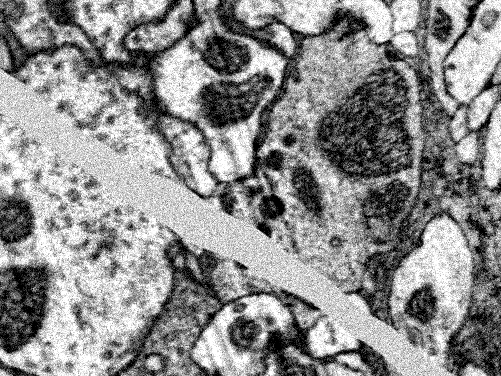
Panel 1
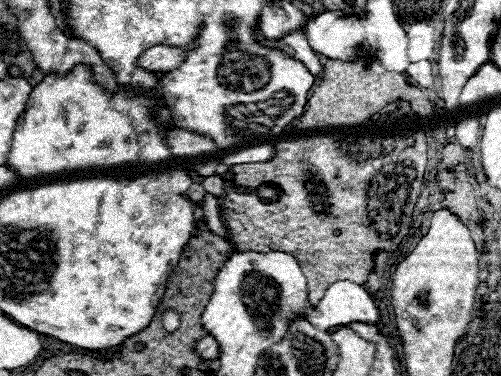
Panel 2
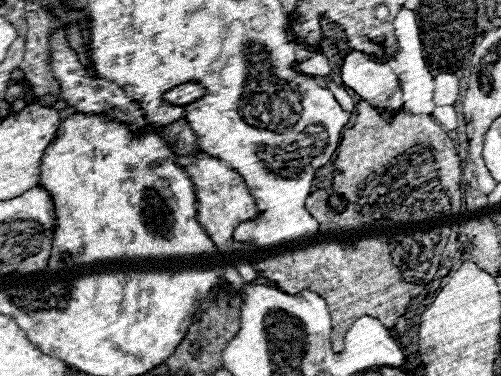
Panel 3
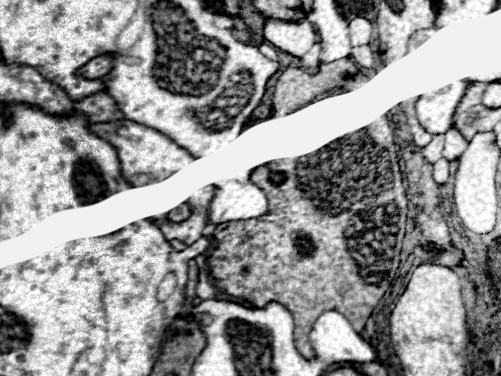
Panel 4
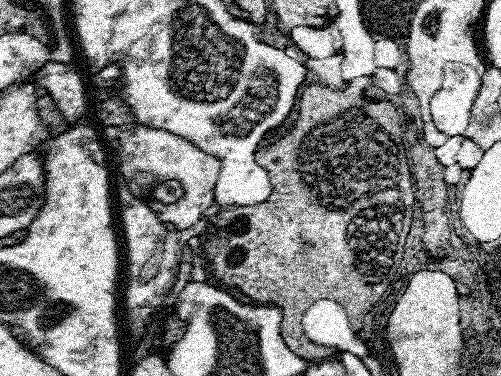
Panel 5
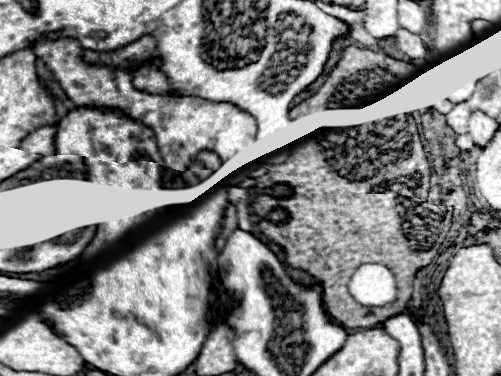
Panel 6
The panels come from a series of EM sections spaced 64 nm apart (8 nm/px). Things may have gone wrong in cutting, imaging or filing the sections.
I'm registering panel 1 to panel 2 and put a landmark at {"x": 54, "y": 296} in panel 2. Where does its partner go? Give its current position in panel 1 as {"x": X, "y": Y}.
{"x": 39, "y": 340}

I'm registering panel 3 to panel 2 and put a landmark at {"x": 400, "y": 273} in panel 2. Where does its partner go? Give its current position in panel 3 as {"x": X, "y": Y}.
{"x": 423, "y": 309}

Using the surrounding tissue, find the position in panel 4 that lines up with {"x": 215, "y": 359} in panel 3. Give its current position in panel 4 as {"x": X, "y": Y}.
{"x": 184, "y": 375}

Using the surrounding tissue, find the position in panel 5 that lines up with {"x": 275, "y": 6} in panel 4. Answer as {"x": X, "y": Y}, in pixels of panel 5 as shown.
{"x": 297, "y": 7}

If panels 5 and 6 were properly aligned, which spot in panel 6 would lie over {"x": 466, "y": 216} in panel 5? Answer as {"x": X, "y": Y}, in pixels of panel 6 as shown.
{"x": 481, "y": 180}

